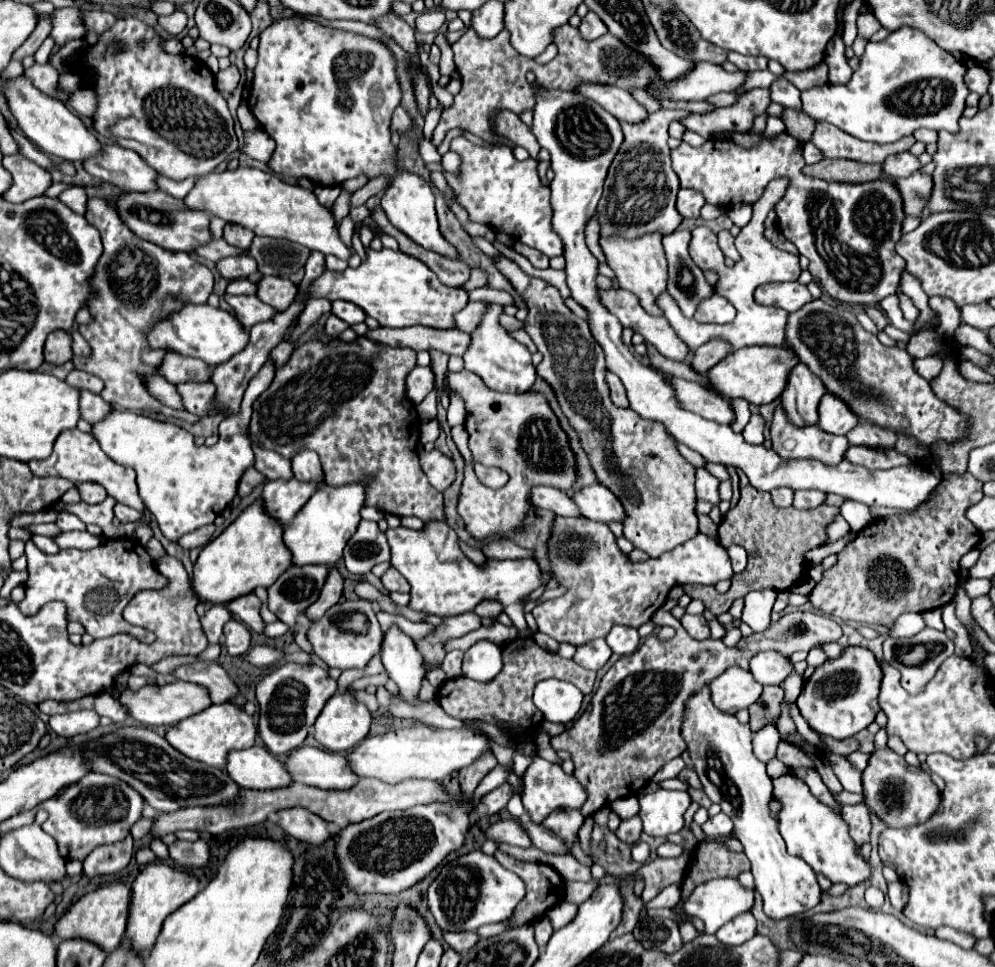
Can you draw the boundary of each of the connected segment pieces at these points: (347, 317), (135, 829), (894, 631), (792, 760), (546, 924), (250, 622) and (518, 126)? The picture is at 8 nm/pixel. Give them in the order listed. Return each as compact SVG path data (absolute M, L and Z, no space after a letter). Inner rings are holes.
M334 300L332 302L332 314L336 314L338 318L342 318L348 324L364 322L364 318L366 318L366 312L360 306L346 302L346 300Z
M140 818L140 820L132 826L132 836L134 836L134 840L142 840L142 838L150 832L150 826L152 826L152 818Z
M904 614L896 620L896 624L892 624L888 628L888 634L892 638L908 638L914 636L916 632L920 632L924 628L924 620L920 614Z
M780 741L778 744L776 758L789 768L799 768L800 766L815 767L812 760L799 749L797 750L797 747L783 741Z
M544 914L544 916L540 916L542 920L534 920L534 930L536 930L536 942L540 944L540 946L546 946L546 942L550 940L550 936L552 936L552 932L554 932L554 928L552 928L552 922L550 922L550 918Z
M246 594L246 596L242 596L242 598L236 598L236 600L232 600L230 604L228 604L228 610L236 616L236 618L240 618L250 630L254 630L254 632L264 632L264 620L262 620L262 616L260 616L260 606L262 606L262 602L258 600L258 596L256 594Z
M500 112L494 116L494 128L500 136L510 138L512 142L516 142L516 146L524 146L530 152L530 158L538 160L540 154L540 144L534 140L530 126L526 126L520 116L516 116L514 112Z

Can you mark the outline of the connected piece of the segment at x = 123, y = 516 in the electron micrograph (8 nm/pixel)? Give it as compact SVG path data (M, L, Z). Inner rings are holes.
M116 504L116 506L114 506L114 516L116 516L122 524L124 524L124 522L134 522L134 520L140 520L140 518L142 518L140 512L136 512L136 510L132 510L132 508L124 506L124 504Z

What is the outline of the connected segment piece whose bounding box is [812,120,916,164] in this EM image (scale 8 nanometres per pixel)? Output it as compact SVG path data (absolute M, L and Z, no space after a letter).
M816 122L816 130L812 134L812 142L824 152L826 158L848 158L858 162L884 162L890 154L900 154L908 150L916 140L914 136L904 136L904 140L892 144L872 144L856 140L844 130L828 124Z

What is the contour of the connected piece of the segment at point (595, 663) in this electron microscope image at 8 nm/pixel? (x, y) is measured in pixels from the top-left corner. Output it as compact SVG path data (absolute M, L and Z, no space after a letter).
M600 638L600 640L592 640L584 644L584 648L576 648L574 662L588 670L600 670L608 662L610 656L612 656L612 650L608 648L606 640Z

